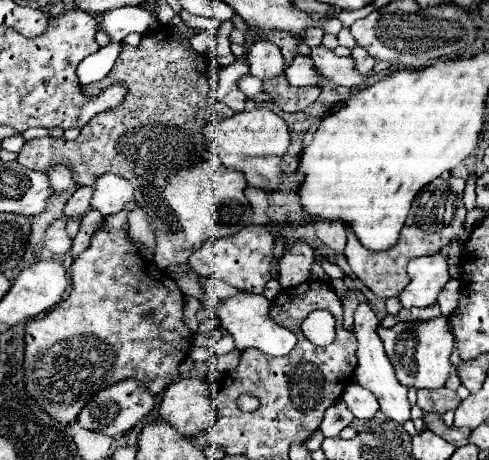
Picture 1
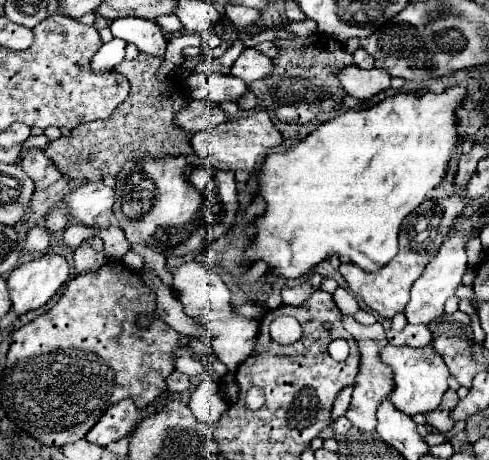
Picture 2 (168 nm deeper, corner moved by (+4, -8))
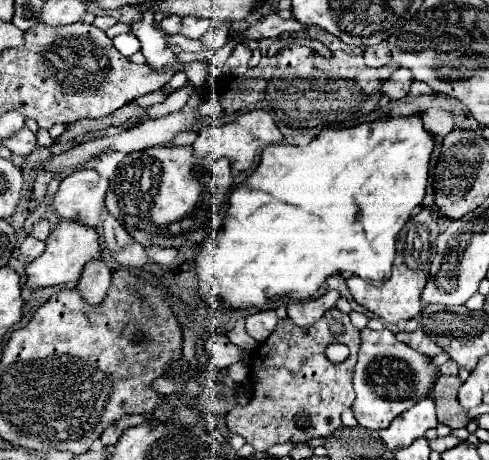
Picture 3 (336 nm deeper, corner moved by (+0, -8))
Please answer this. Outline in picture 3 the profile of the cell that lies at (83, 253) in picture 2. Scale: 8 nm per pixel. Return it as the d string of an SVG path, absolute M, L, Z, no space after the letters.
M102 260L90 262L84 268L82 278L78 280L78 292L90 306L100 304L104 300L108 286L110 286L110 270Z

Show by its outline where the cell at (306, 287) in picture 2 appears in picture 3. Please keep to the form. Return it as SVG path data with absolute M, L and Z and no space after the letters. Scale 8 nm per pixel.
M322 298L318 300L302 300L302 302L292 302L288 306L288 316L292 318L292 322L296 326L302 326L302 328L308 328L310 324L316 324L324 312L330 310L322 304Z

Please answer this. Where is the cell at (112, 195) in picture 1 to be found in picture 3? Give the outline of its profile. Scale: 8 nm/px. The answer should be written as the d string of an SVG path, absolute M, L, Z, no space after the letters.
M78 168L62 178L52 206L64 220L82 220L100 228L100 206L106 190L108 180L100 178L96 170Z

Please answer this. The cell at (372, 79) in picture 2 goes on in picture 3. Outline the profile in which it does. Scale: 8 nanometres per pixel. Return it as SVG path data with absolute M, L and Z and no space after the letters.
M400 68L400 70L394 72L394 76L392 76L390 80L382 82L382 92L384 92L386 96L398 100L398 98L408 96L408 90L410 90L412 82L414 82L412 72L410 72L408 68Z

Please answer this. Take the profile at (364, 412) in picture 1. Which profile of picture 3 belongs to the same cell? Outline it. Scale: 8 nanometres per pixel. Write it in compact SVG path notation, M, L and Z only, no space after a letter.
M362 330L362 344L358 352L358 362L354 368L354 390L356 400L352 404L354 416L362 428L382 430L390 426L390 420L402 416L418 400L430 396L434 380L438 378L438 366L430 364L430 356L412 350L410 346L396 340L394 332L382 330Z

